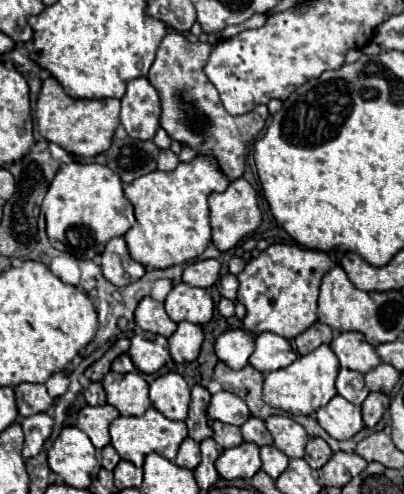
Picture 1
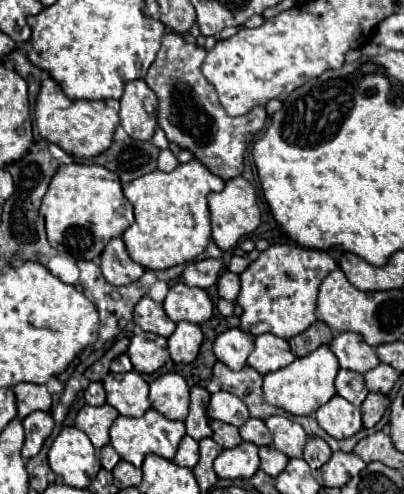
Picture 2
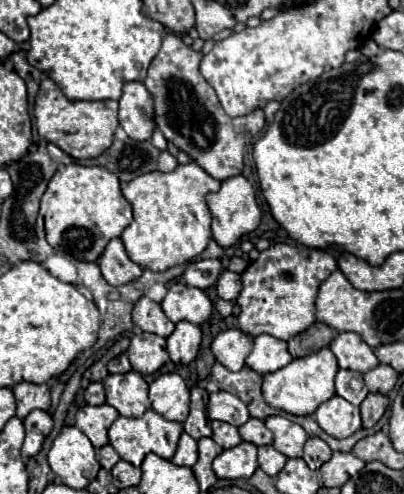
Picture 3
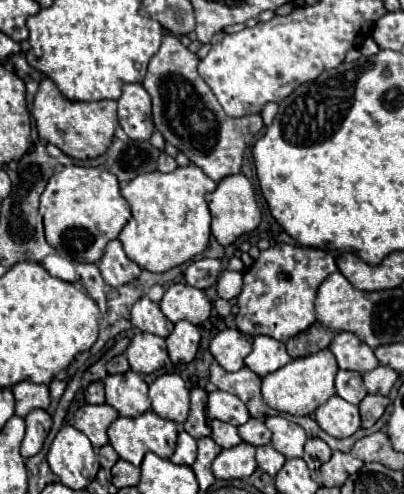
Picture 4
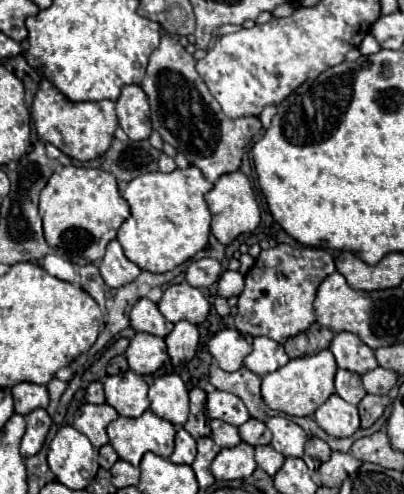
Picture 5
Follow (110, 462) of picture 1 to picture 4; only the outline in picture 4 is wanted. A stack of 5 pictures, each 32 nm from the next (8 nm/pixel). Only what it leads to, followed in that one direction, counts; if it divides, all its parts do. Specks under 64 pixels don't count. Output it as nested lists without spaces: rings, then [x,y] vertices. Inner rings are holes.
[[[106,444],[106,446],[102,446],[102,448],[98,450],[98,462],[100,462],[102,468],[110,470],[118,460],[120,460],[120,456],[116,454],[116,450],[114,450],[110,444]]]

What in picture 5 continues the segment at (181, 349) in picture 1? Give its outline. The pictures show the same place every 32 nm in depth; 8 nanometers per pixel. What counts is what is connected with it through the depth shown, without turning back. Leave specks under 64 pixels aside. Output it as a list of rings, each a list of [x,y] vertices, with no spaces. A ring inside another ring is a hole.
[[[180,320],[174,324],[174,330],[166,336],[168,356],[172,364],[190,362],[196,356],[196,348],[200,342],[198,328],[186,320]]]

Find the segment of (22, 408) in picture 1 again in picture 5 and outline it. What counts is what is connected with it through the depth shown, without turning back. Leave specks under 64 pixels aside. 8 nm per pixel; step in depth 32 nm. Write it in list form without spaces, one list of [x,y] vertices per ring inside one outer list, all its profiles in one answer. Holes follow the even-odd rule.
[[[20,382],[12,388],[14,394],[14,410],[20,416],[26,416],[28,412],[36,408],[48,408],[48,388],[32,382]]]

